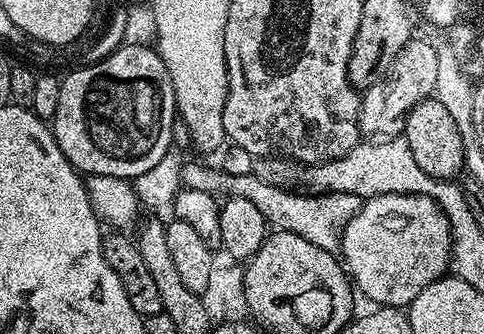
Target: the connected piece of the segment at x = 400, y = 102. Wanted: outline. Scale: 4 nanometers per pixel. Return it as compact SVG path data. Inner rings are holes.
M420 36L414 37L393 58L387 67L387 76L364 87L357 124L365 136L397 136L404 131L405 118L424 98L430 97L435 80L443 75L438 54L432 51L429 42Z

